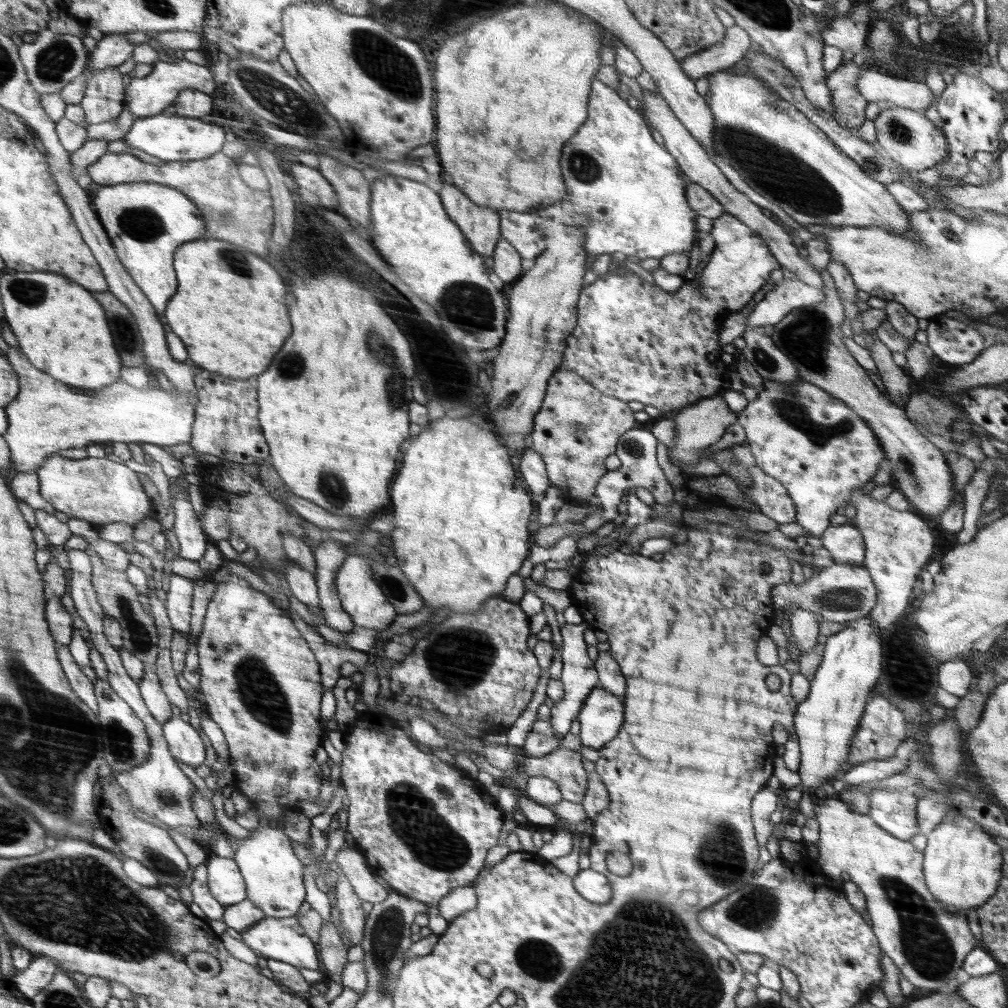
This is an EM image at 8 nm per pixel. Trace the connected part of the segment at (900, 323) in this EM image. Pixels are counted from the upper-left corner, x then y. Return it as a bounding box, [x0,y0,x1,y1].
[867,296,918,339]

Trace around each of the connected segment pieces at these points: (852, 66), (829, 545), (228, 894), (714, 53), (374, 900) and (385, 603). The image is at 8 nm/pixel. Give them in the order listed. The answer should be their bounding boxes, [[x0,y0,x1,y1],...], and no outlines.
[[828,61,869,134],[820,521,865,566],[208,855,248,906],[680,24,754,81],[334,846,387,905],[337,555,397,631]]

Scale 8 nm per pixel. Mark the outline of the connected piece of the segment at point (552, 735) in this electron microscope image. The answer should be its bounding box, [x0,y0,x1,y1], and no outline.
[521,719,560,758]

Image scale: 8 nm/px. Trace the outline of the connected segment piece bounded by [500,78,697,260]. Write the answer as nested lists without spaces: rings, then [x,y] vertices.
[[[596,80],[592,82],[592,94],[589,98],[588,106],[588,118],[586,120],[586,126],[581,126],[582,130],[578,129],[577,134],[574,136],[574,142],[570,142],[570,146],[566,146],[566,154],[562,154],[562,170],[566,170],[566,182],[570,182],[570,194],[565,196],[564,201],[560,201],[556,205],[549,206],[549,208],[539,210],[534,213],[519,213],[513,210],[503,210],[501,215],[501,238],[508,240],[514,248],[518,251],[521,258],[535,259],[540,256],[542,252],[542,236],[536,232],[549,220],[560,220],[560,223],[566,224],[566,226],[577,226],[584,229],[587,234],[585,240],[585,251],[591,254],[591,258],[596,258],[601,254],[613,254],[614,252],[622,252],[630,257],[638,257],[641,260],[645,258],[658,258],[666,257],[672,252],[690,252],[692,244],[694,244],[694,232],[696,232],[696,226],[694,226],[694,218],[696,218],[696,210],[693,210],[689,206],[687,196],[684,196],[684,182],[680,180],[678,176],[678,166],[674,162],[674,158],[662,148],[656,144],[656,140],[652,138],[652,132],[648,128],[648,124],[644,122],[644,118],[636,112],[636,109],[630,108],[622,98],[618,98],[618,94],[614,92],[614,88],[610,88],[610,85]]]

